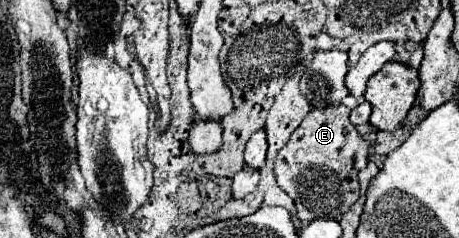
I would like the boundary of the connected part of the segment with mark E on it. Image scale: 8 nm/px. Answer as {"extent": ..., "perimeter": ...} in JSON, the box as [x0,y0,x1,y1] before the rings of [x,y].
{"extent":[273,104,371,222],"perimeter":[[[343,104],[311,110],[275,158],[273,172],[277,186],[295,200],[297,218],[301,222],[315,218],[339,220],[359,198],[357,174],[369,162],[371,144],[349,122],[349,112],[351,110]]]}

